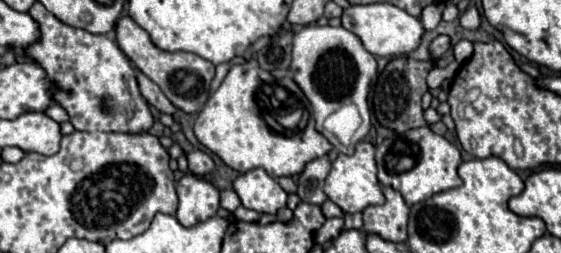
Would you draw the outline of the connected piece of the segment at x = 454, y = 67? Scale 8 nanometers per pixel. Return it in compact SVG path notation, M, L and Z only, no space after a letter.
M457 61L451 62L445 68L434 67L427 76L427 85L430 90L439 88L446 79L453 79L461 65Z

